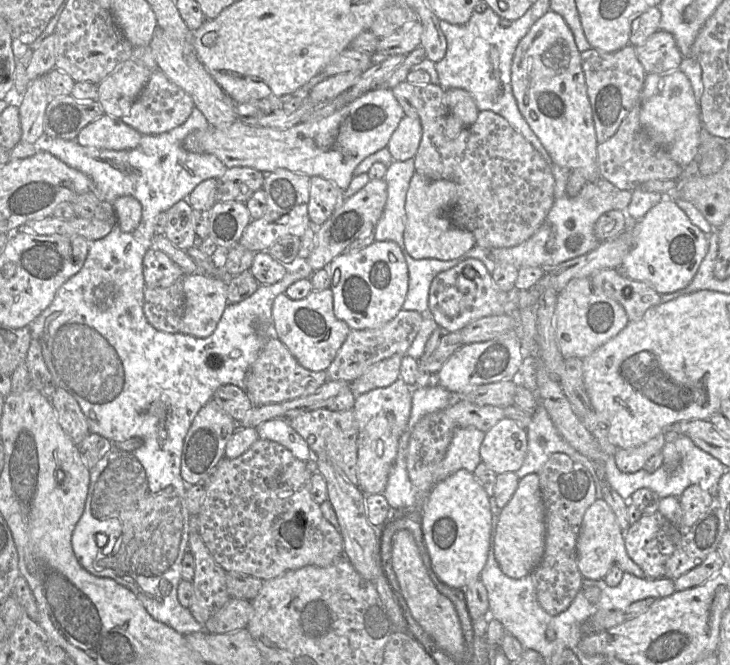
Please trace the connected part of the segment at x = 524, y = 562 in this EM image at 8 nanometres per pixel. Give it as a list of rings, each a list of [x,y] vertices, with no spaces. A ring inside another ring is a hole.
[[[535,473],[521,478],[511,500],[499,514],[494,539],[494,555],[502,572],[513,579],[531,574],[541,561],[545,548],[545,510]]]

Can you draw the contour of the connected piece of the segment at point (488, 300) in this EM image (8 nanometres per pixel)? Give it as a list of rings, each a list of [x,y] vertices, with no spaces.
[[[466,258],[433,279],[429,291],[428,312],[437,325],[446,332],[459,332],[471,322],[488,316],[507,314],[518,320],[516,291],[517,288],[509,292],[502,291],[480,260]]]

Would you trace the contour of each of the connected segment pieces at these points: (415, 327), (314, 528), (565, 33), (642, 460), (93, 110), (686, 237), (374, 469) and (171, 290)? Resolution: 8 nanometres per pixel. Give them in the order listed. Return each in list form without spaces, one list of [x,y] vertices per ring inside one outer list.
[[[402,309],[395,318],[380,328],[351,330],[327,369],[327,381],[342,380],[352,383],[372,365],[394,355],[406,355],[421,328],[422,321],[422,313]]]
[[[258,439],[241,456],[223,459],[205,483],[205,498],[198,514],[200,536],[215,562],[226,572],[267,581],[305,566],[328,567],[341,559],[344,555],[342,536],[325,519],[320,504],[311,496],[312,473],[306,462],[272,440]]]
[[[548,11],[521,39],[512,60],[511,86],[519,111],[553,162],[568,170],[583,169],[586,182],[598,180],[598,142],[581,52],[562,16]]]
[[[662,433],[637,447],[617,449],[613,458],[619,470],[624,473],[634,473],[643,469],[652,456],[662,452],[666,442],[666,434]]]
[[[72,95],[51,98],[44,116],[44,135],[75,140],[84,127],[103,115],[99,101],[78,101]]]
[[[673,200],[659,201],[644,217],[634,221],[634,246],[624,257],[620,272],[626,278],[649,285],[658,294],[685,288],[707,253],[707,235],[689,220]]]
[[[401,378],[388,387],[356,396],[352,410],[358,425],[357,477],[364,494],[383,494],[400,438],[408,428],[411,405],[412,391]]]
[[[183,281],[168,287],[145,286],[143,310],[146,319],[155,329],[178,333],[185,312]]]

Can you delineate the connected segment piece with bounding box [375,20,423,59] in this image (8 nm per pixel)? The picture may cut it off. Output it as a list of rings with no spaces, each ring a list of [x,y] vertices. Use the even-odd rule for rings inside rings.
[[[418,20],[380,39],[375,53],[385,57],[385,59],[396,55],[408,54],[421,46],[422,34],[423,26]]]

